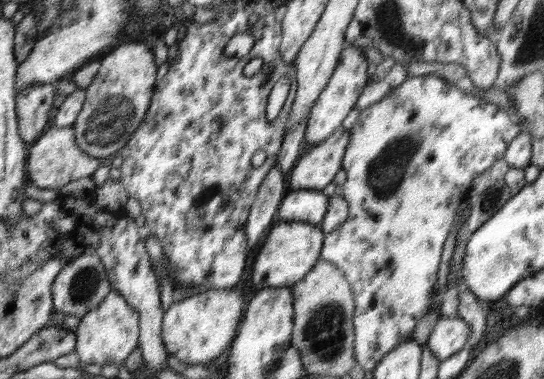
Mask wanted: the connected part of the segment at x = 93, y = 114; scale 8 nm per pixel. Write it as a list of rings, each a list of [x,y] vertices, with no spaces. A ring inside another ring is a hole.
[[[124,44],[99,63],[97,76],[85,88],[85,101],[73,127],[78,128],[78,144],[82,144],[82,152],[102,159],[124,150],[140,122],[144,122],[156,84],[156,64],[144,44]]]

